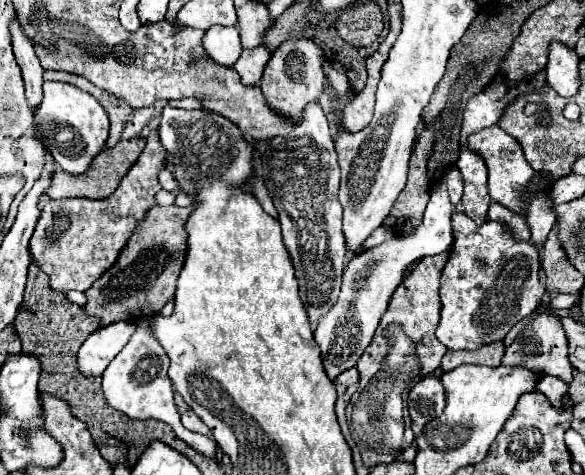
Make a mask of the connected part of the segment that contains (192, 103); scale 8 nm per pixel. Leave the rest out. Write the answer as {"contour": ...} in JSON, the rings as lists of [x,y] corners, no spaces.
{"contour":[[[183,98],[179,100],[170,100],[169,104],[174,108],[182,108],[185,110],[203,109],[201,101],[195,98]]]}

